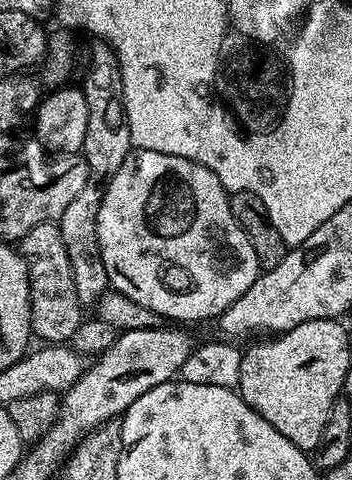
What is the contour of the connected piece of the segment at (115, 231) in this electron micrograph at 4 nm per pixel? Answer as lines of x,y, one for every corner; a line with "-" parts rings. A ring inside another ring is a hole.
130,150
123,165
119,165
115,177
109,179
107,189
103,193
103,205
99,205
97,240
103,257
103,265
107,269
110,288
120,295
126,295
131,301
143,305
165,321
176,321
181,325
189,325
185,323
197,323
200,319
216,320
217,316
222,315
231,304
239,301
239,297
243,297
243,293
247,293
247,289
251,289
251,285
257,280
259,274
255,249
251,249
251,241
247,241
247,233
243,233
241,227
232,227
229,224
229,218
233,215
229,208
229,197
230,192
225,190
219,177
215,177
215,173
211,169
207,169
195,161
175,157
171,153

